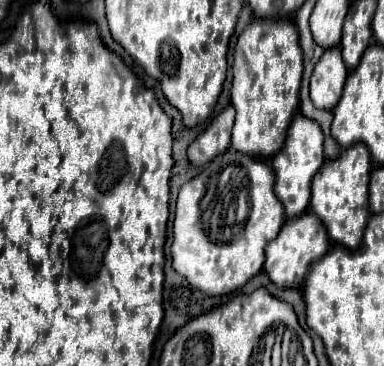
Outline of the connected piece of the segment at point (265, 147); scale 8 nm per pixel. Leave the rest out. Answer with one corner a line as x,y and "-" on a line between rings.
254,19
238,37
234,47
232,63
232,95
230,103
236,109
234,129
232,129
232,147
240,153
252,157
270,157
274,155
286,137
286,129
298,109
298,89
302,79
302,49
298,43
298,31
288,19

